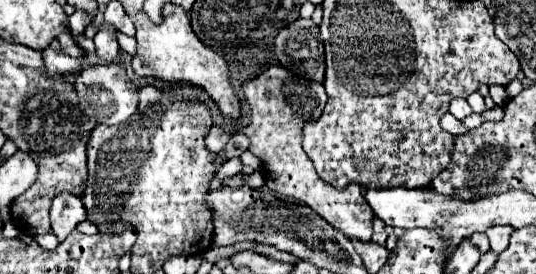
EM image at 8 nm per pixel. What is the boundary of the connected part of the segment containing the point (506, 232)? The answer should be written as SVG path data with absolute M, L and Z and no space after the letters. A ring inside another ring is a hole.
M489 227L489 231L485 231L485 235L489 237L489 243L491 243L491 251L495 255L503 253L507 249L507 243L509 243L509 235L513 233L513 227Z

